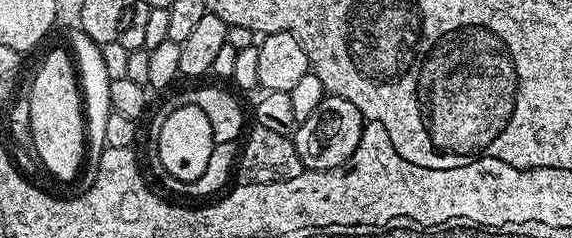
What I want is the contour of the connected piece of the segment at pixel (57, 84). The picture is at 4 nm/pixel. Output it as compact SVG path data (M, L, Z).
M51 51L44 57L26 98L29 101L34 154L39 154L44 169L53 178L67 183L85 163L85 112L81 106L79 76L72 56L63 51Z

